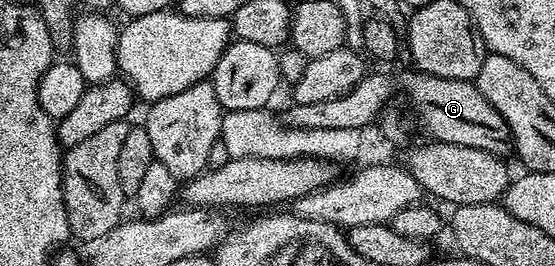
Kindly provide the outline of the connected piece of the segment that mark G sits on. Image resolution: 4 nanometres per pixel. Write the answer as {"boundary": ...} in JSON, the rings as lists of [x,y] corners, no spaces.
{"boundary":[[[411,73],[401,80],[400,86],[404,89],[417,120],[424,125],[429,139],[478,148],[497,156],[507,155],[507,150],[509,153],[512,134],[508,131],[506,120],[502,120],[502,116],[488,103],[486,96],[482,96],[475,81],[446,80],[442,76]]]}

